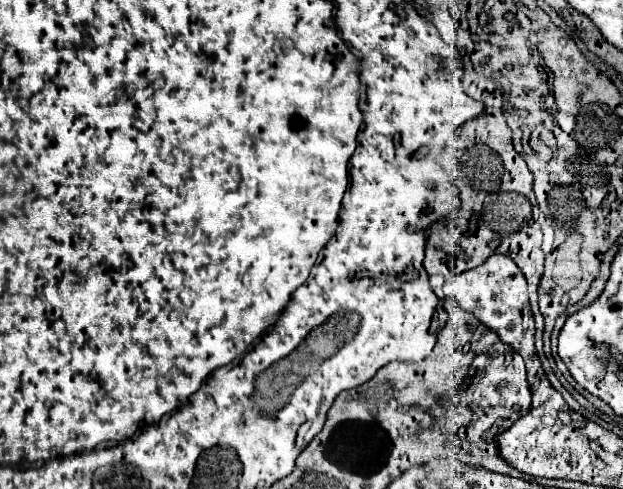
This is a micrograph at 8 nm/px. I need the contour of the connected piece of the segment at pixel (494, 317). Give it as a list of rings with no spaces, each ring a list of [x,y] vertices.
[[[492,254],[480,266],[454,276],[452,282],[444,286],[444,294],[446,298],[454,298],[482,324],[492,328],[504,344],[510,346],[510,342],[530,342],[530,334],[534,334],[534,318],[528,302],[528,286],[522,270],[510,256]]]

